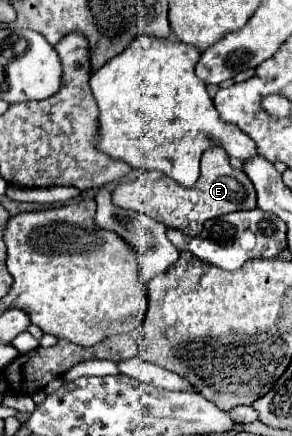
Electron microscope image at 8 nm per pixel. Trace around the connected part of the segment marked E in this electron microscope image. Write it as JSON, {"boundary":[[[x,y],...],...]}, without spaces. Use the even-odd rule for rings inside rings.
{"boundary":[[[211,148],[203,154],[201,158],[201,176],[197,184],[183,188],[177,184],[173,178],[153,170],[153,172],[143,172],[135,180],[123,182],[113,190],[113,202],[119,208],[129,208],[143,212],[157,222],[163,222],[167,228],[177,228],[183,234],[197,236],[203,228],[203,222],[209,218],[217,218],[227,212],[235,210],[251,210],[257,206],[255,200],[255,188],[251,180],[247,178],[245,172],[241,170],[231,170],[229,156],[223,148]]]}

